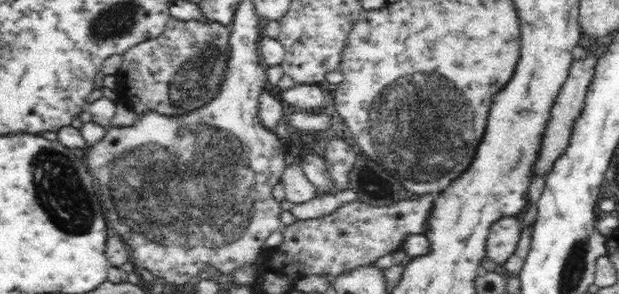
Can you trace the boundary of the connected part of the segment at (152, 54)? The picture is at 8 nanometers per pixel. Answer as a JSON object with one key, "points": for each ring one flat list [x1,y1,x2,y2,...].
{"points":[[171,17,162,34,122,54,122,64,115,74,118,102,124,102,137,115,154,111,177,117,208,104,221,87,229,61,230,29,230,25,209,19,184,22]]}

